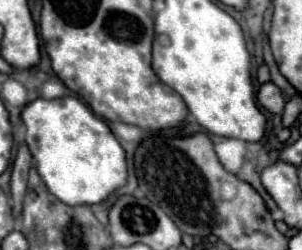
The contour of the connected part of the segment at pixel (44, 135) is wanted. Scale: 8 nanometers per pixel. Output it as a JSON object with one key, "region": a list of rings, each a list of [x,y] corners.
{"region":[[[67,95],[61,99],[35,99],[29,103],[21,119],[27,127],[25,133],[25,143],[31,149],[31,155],[35,159],[37,171],[47,185],[47,189],[61,199],[67,205],[95,205],[105,201],[111,193],[115,193],[119,187],[127,183],[127,159],[125,159],[125,149],[119,145],[115,135],[111,133],[109,125],[97,117],[79,97]]]}

